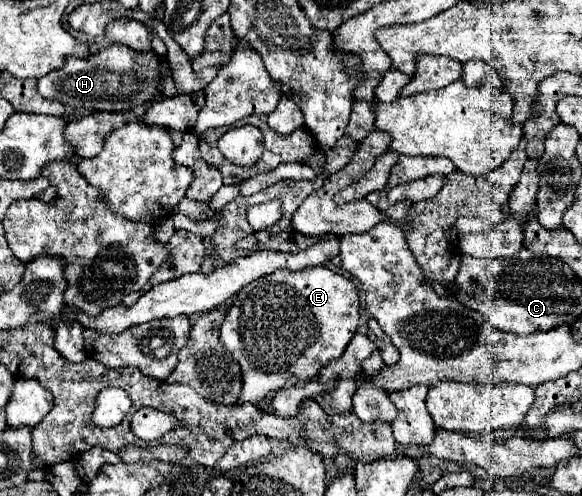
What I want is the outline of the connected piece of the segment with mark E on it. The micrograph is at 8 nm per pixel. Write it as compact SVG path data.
M325 266L299 272L277 270L241 288L221 328L225 348L243 370L239 404L267 402L275 390L315 378L327 362L345 352L357 324L359 296L355 282Z

